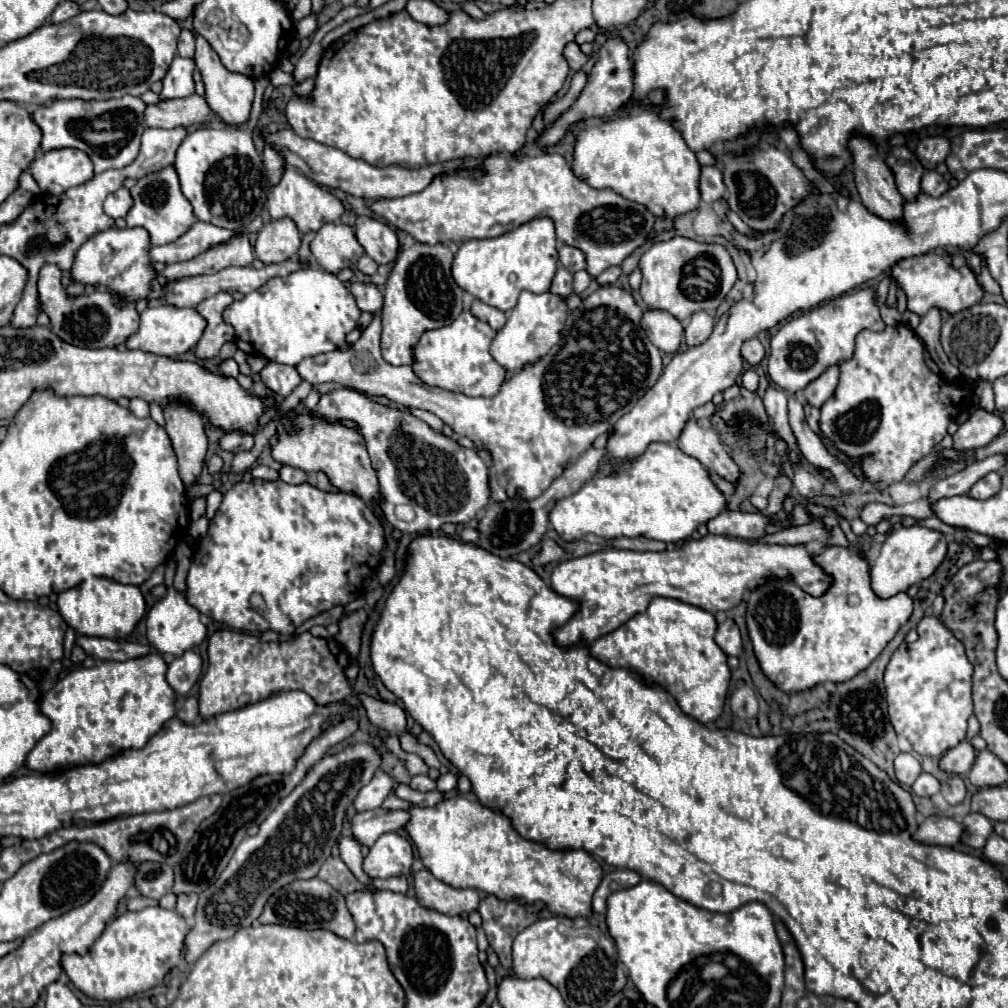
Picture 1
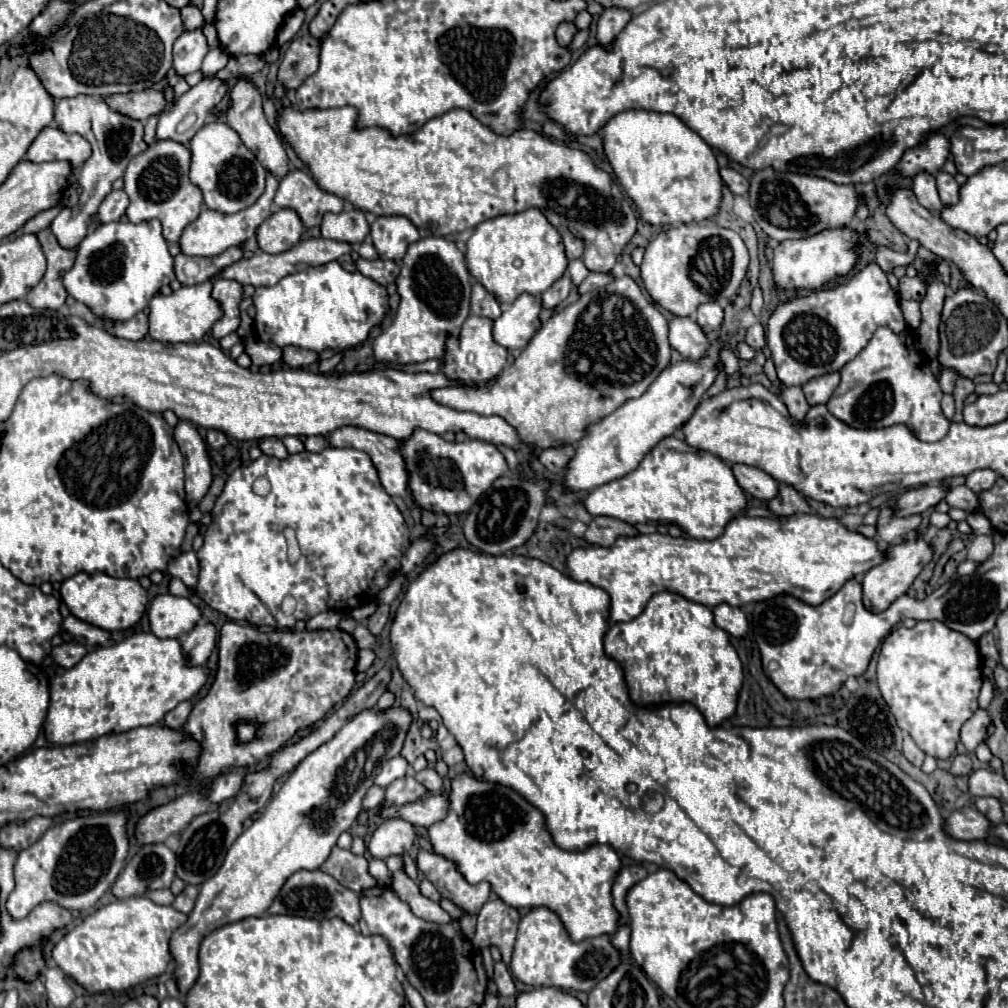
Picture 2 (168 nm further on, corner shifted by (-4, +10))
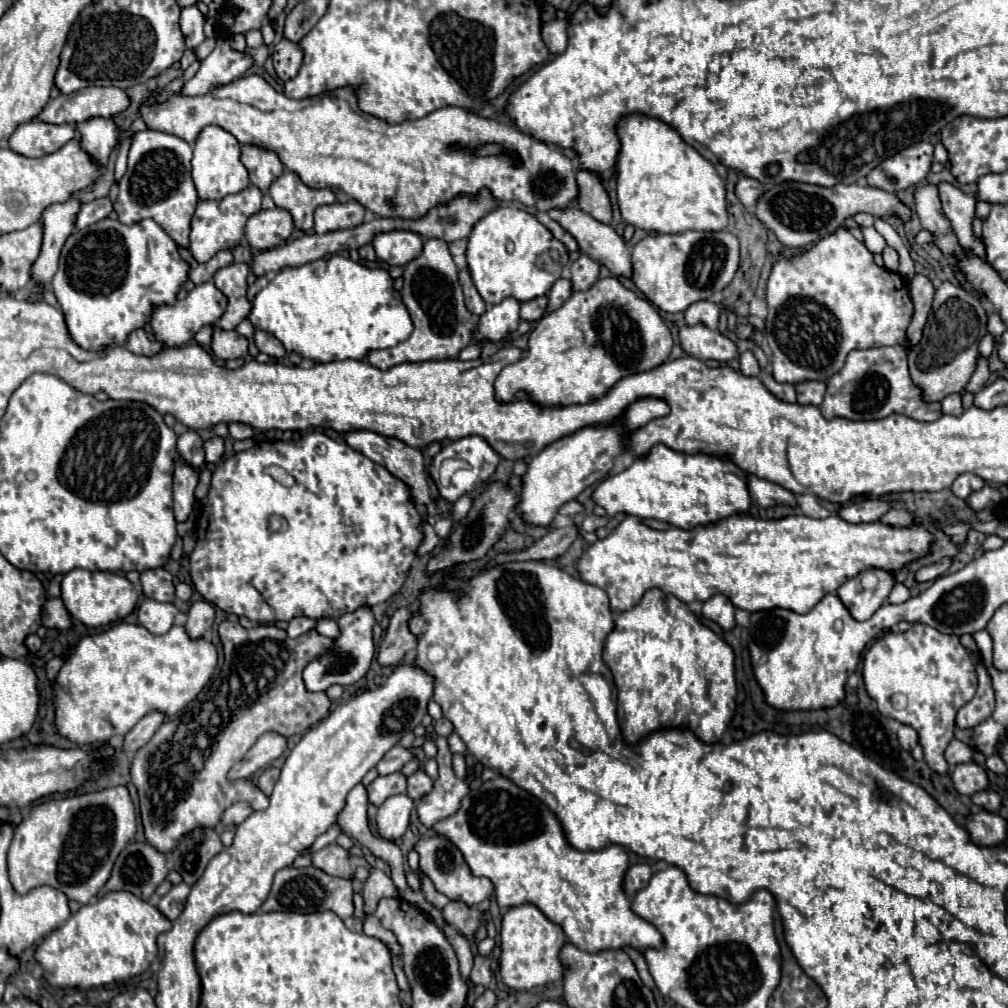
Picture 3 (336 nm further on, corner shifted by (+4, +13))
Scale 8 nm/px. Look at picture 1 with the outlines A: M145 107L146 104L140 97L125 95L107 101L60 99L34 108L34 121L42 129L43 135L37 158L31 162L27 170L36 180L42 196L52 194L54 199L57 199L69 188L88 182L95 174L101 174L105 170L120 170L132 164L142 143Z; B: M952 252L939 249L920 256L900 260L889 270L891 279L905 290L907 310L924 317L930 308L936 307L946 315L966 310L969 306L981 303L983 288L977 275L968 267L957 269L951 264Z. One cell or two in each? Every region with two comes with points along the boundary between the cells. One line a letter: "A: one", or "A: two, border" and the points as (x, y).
A: two, border (39, 152), (61, 146), (79, 148), (89, 157), (95, 173)
B: one

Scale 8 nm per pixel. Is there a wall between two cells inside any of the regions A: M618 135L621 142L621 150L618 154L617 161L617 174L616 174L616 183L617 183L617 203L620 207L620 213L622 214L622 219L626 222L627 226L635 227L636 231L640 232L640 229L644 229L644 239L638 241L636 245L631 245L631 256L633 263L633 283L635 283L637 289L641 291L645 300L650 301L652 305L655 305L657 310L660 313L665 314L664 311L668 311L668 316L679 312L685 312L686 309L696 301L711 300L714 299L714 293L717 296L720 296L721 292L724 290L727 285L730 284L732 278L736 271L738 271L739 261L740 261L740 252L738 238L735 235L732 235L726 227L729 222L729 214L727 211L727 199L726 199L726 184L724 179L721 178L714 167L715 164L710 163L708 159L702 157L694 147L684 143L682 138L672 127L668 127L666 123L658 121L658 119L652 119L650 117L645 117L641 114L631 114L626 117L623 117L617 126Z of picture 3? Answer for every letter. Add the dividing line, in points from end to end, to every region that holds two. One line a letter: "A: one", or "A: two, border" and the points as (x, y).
A: two, border (725, 229), (715, 231), (688, 230), (680, 233), (646, 232), (644, 234)

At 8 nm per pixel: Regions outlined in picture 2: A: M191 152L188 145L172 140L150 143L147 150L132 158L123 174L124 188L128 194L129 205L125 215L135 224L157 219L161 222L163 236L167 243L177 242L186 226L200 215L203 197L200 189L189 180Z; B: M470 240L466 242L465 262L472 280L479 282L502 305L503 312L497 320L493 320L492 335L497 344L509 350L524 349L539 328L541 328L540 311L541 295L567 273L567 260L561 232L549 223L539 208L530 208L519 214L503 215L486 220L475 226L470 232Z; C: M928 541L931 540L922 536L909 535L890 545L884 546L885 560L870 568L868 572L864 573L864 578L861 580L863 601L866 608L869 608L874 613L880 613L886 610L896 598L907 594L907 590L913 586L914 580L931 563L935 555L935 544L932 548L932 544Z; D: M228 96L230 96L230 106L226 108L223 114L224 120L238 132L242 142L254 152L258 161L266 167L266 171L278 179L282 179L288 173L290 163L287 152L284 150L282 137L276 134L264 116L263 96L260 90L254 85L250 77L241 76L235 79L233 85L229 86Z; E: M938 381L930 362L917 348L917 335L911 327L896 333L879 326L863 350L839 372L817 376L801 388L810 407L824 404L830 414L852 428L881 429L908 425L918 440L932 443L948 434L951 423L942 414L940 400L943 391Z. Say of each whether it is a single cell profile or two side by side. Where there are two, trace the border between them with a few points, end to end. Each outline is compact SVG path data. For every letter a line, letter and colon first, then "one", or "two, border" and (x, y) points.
A: one
B: two, border (540, 295), (524, 292), (508, 304), (502, 306)
C: one
D: one
E: two, border (839, 372), (839, 384), (825, 404)

